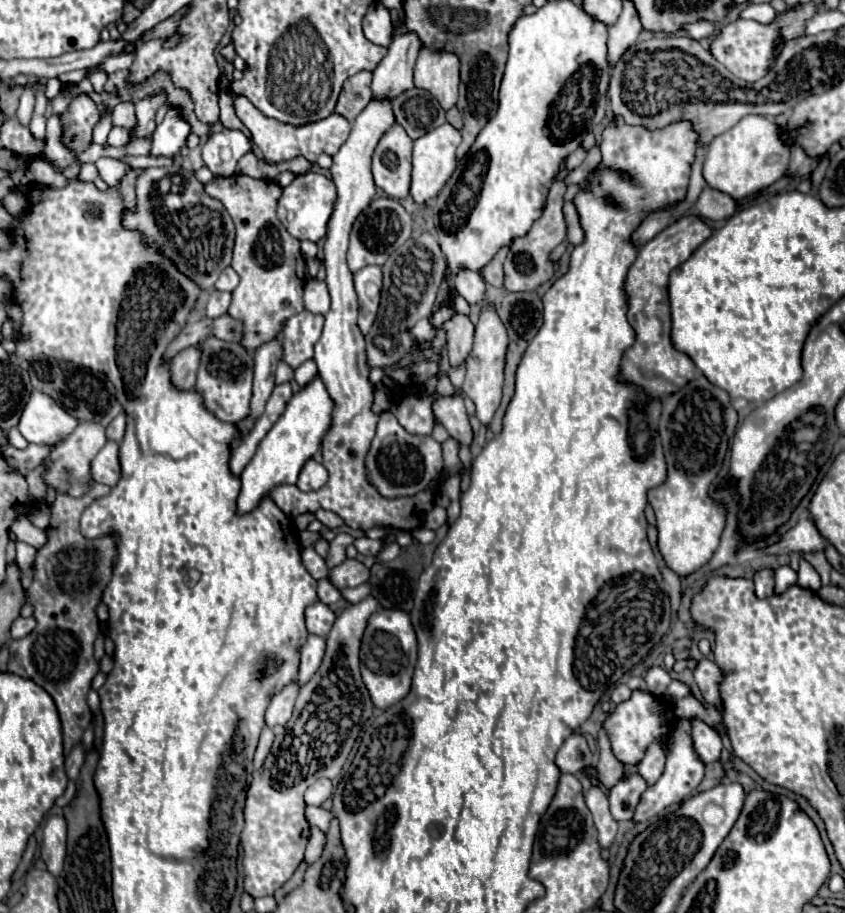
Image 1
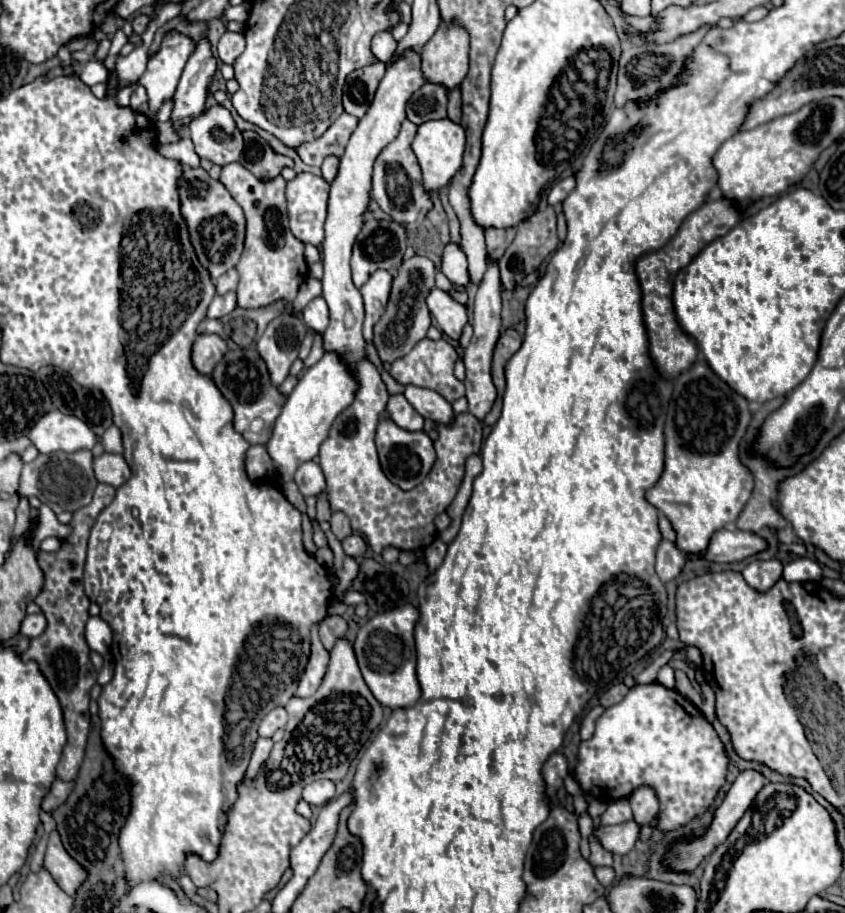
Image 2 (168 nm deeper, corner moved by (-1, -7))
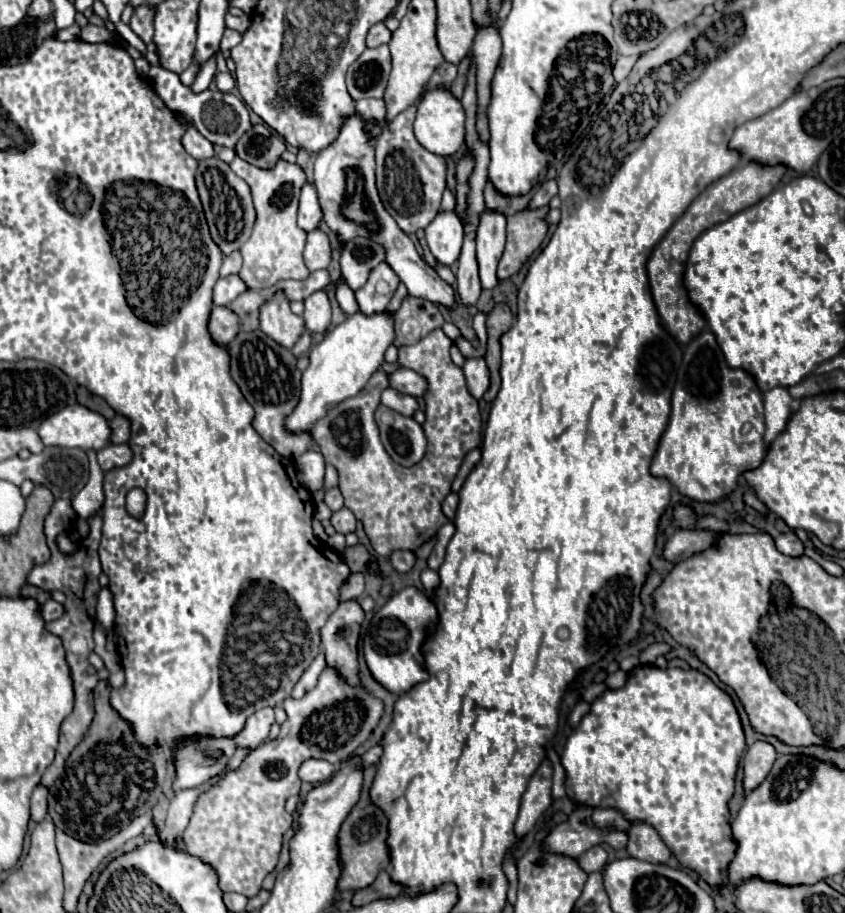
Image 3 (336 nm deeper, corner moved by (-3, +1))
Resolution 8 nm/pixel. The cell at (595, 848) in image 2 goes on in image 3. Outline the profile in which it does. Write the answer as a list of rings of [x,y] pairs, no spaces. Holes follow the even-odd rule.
[[[590,848],[576,858],[578,866],[588,874],[590,872],[600,872],[606,866],[606,860],[608,860],[608,854],[606,854],[604,848]]]

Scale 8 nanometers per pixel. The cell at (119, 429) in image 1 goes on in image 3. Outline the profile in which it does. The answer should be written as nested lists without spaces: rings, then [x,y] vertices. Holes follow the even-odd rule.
[[[116,414],[112,420],[112,442],[114,444],[124,444],[130,438],[130,420],[126,416]]]

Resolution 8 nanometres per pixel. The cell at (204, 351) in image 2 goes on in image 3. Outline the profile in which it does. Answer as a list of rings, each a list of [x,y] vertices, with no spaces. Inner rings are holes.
[[[214,306],[210,316],[210,334],[220,344],[226,346],[232,338],[236,338],[240,330],[240,318],[228,306]]]

